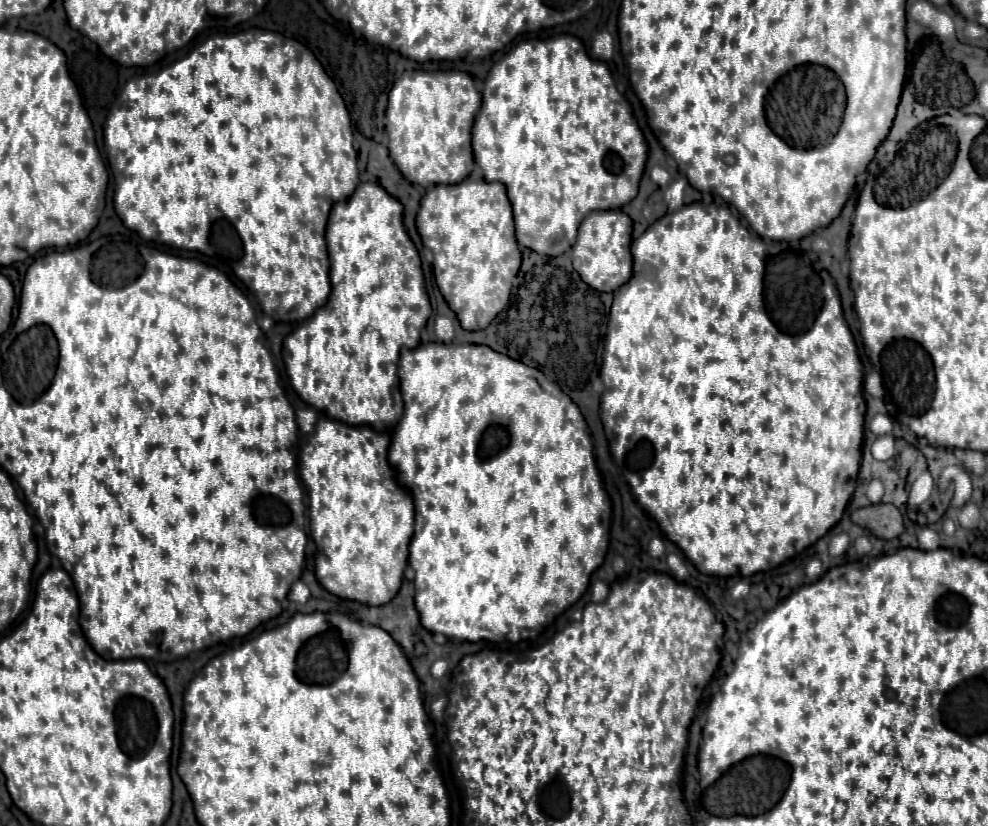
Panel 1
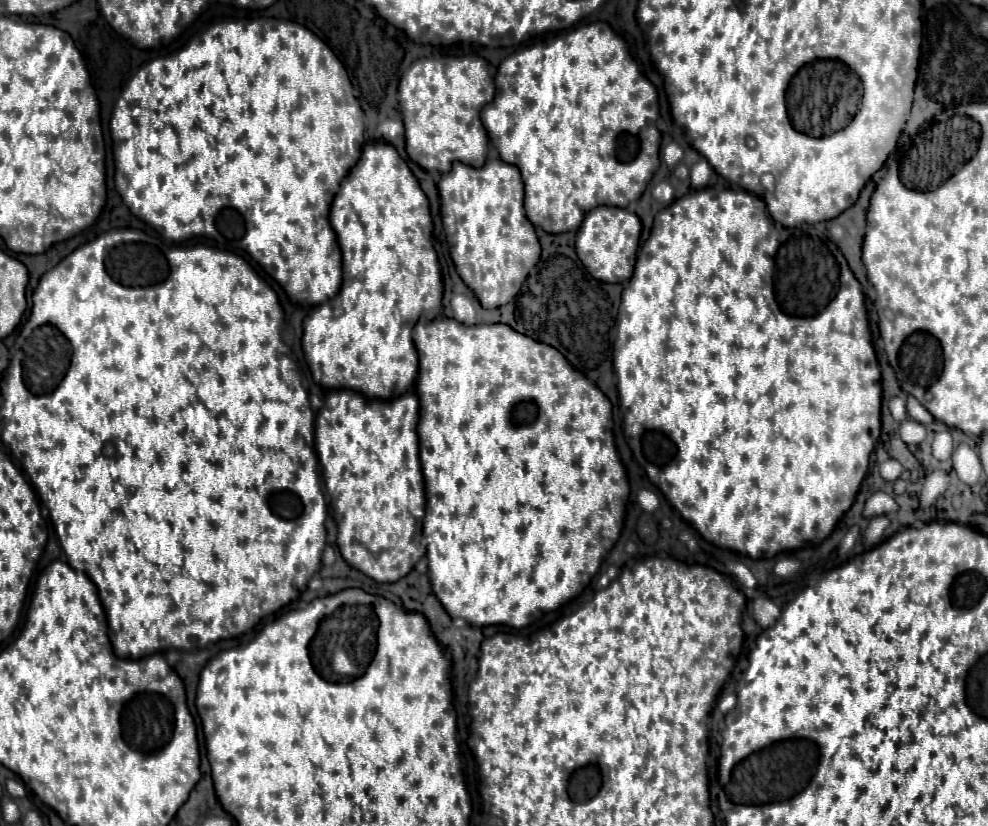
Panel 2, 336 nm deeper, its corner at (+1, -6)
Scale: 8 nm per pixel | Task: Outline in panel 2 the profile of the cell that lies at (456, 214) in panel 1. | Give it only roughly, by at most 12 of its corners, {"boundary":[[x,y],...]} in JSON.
{"boundary":[[453,164],[439,182],[459,276],[485,308],[539,262],[517,166]]}

